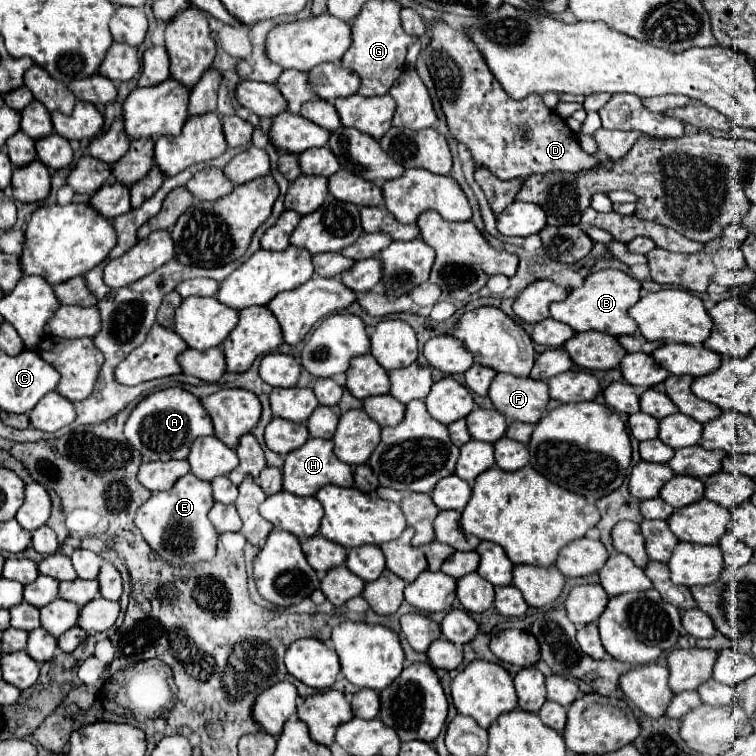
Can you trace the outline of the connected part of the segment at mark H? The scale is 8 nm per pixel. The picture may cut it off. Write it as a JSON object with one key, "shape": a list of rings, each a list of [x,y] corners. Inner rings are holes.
{"shape":[[[310,437],[300,449],[292,451],[286,455],[284,461],[284,489],[292,495],[300,495],[300,497],[308,497],[308,495],[316,495],[316,491],[324,485],[340,485],[340,487],[352,487],[354,485],[354,473],[352,467],[342,463],[334,451],[332,451],[332,441],[326,439],[314,439]]]}

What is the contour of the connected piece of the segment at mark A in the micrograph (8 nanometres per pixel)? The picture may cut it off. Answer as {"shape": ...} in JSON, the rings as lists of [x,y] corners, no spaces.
{"shape":[[[168,387],[144,397],[130,413],[124,435],[148,461],[186,459],[194,439],[214,434],[214,427],[200,399],[180,387]]]}

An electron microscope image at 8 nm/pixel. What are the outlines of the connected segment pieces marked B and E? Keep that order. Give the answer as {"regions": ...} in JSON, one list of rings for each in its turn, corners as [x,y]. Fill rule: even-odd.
{"regions":[[[[602,269],[584,279],[584,285],[572,289],[568,297],[560,303],[550,305],[550,317],[570,325],[576,333],[582,331],[602,331],[612,337],[632,335],[638,327],[636,321],[630,319],[628,309],[640,299],[640,283],[618,269]]],[[[188,473],[180,477],[170,491],[152,493],[152,497],[136,511],[134,523],[140,529],[146,543],[152,547],[152,551],[156,551],[166,563],[172,563],[172,567],[204,563],[216,555],[216,543],[218,543],[218,533],[208,519],[208,511],[212,509],[212,505],[214,505],[214,499],[212,499],[210,483]],[[176,531],[188,535],[186,553],[180,553],[176,547],[168,545],[170,533],[176,533]]]]}

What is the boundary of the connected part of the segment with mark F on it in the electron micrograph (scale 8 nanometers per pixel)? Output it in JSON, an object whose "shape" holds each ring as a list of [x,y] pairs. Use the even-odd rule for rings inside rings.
{"shape":[[[498,373],[490,385],[488,397],[496,411],[508,421],[536,423],[548,405],[548,385],[544,381],[532,381],[530,377],[520,379],[508,373]]]}

